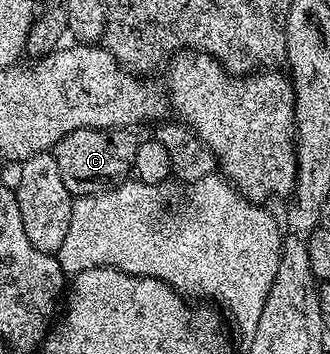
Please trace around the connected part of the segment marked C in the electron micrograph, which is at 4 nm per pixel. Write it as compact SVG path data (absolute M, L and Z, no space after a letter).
M112 127L78 129L62 137L53 152L67 190L72 195L99 193L128 180L129 174L135 168L135 156L140 143L140 138L131 133L134 132L127 127Z

